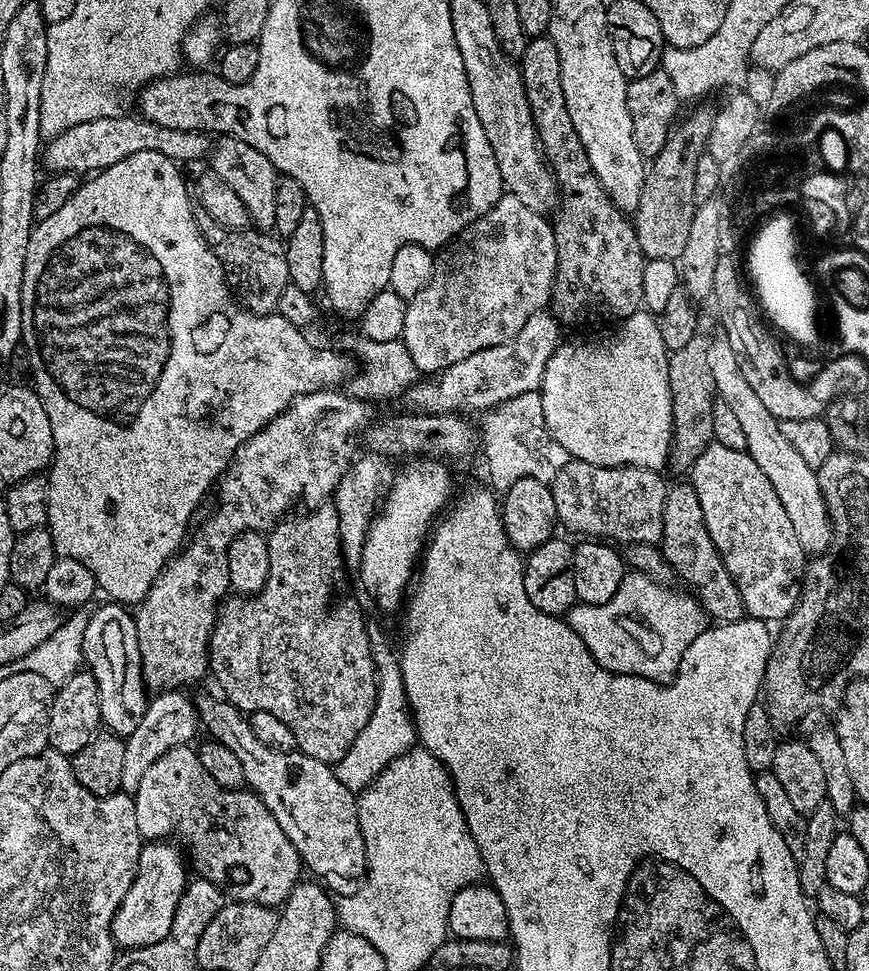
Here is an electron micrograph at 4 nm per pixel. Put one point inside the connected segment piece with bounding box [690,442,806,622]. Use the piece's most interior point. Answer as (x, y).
(749, 526)

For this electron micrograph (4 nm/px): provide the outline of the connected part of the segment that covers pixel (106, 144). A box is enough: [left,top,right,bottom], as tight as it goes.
[42,115,210,174]

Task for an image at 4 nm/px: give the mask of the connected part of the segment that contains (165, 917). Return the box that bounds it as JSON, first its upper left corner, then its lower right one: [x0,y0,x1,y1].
[112,842,190,949]

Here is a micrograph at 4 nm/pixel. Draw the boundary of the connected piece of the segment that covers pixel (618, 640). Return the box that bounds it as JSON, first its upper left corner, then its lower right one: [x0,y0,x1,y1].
[566,570,706,682]

